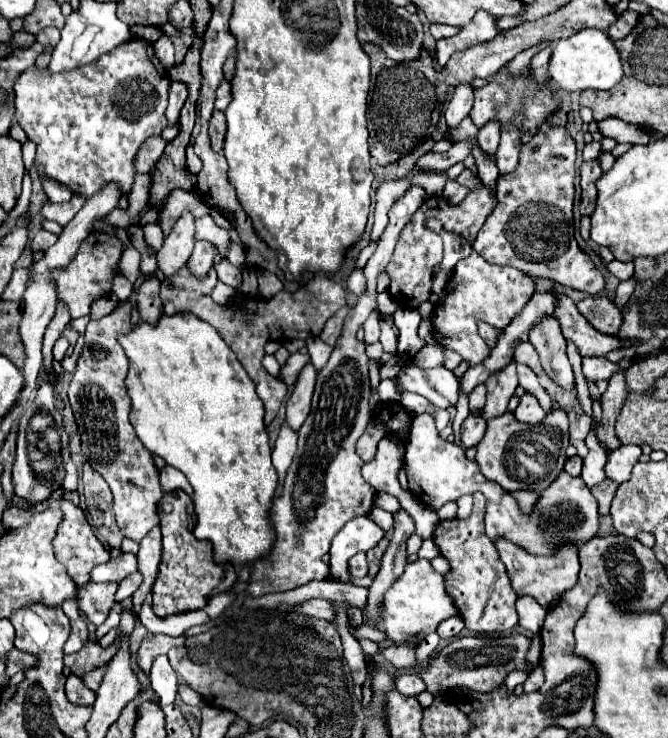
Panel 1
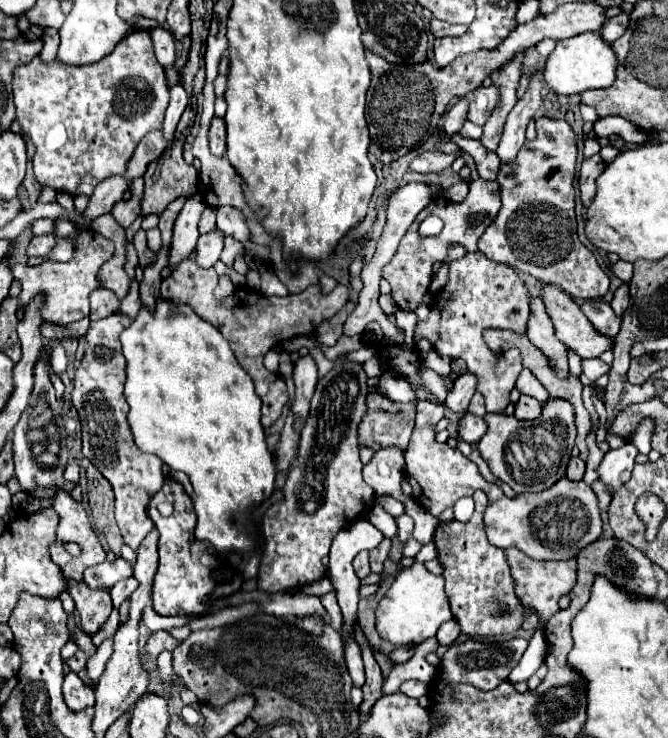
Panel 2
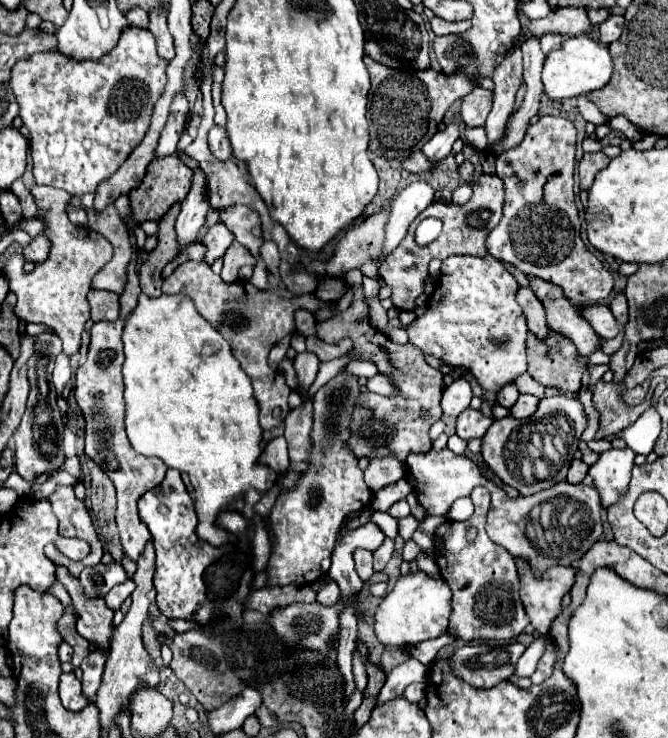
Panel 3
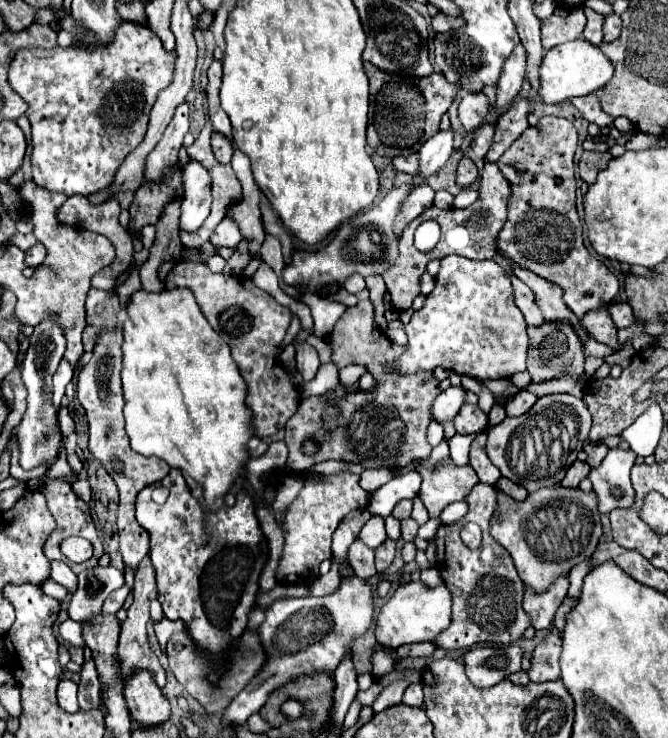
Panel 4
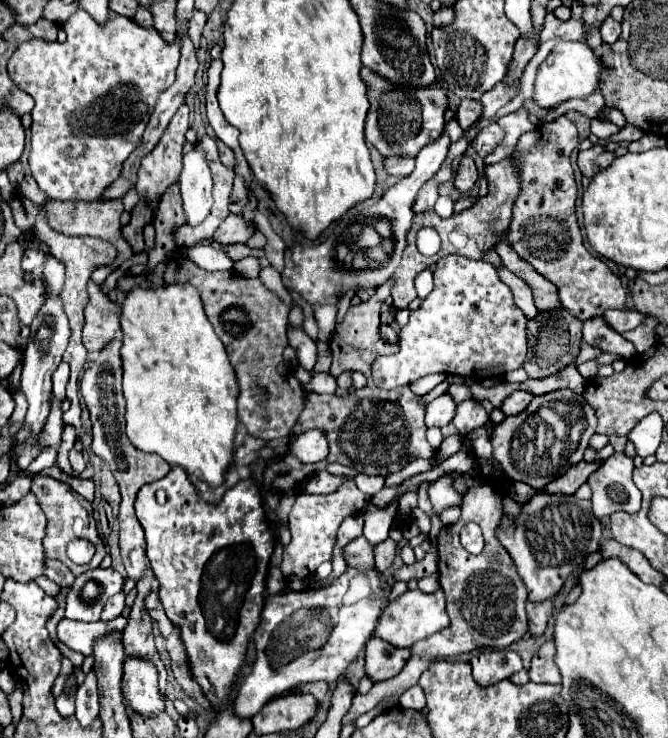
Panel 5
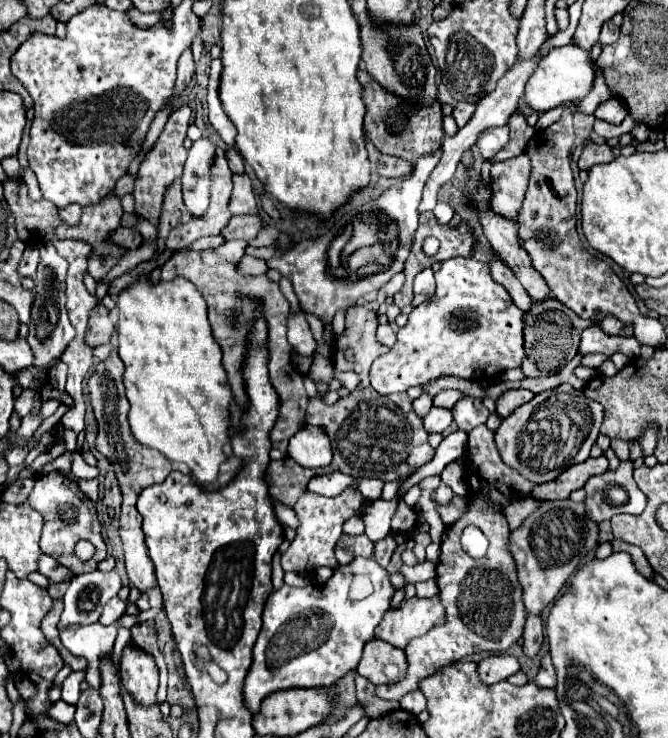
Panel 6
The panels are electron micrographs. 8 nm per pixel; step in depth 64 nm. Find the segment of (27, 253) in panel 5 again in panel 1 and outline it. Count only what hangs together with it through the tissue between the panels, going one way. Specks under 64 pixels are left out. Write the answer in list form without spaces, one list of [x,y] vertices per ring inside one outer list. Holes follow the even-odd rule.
[[[40,230],[40,232],[32,238],[32,242],[30,242],[32,252],[46,252],[52,244],[56,244],[56,240],[58,240],[56,234],[46,232],[46,230]]]

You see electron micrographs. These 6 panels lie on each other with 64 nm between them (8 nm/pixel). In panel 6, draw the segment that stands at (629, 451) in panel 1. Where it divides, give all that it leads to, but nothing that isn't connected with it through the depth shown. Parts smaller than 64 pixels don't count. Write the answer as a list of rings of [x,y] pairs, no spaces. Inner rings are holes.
[[[620,462],[616,472],[592,476],[584,490],[584,506],[588,518],[596,524],[610,520],[616,514],[640,514],[646,508],[646,496],[632,478],[632,462]]]

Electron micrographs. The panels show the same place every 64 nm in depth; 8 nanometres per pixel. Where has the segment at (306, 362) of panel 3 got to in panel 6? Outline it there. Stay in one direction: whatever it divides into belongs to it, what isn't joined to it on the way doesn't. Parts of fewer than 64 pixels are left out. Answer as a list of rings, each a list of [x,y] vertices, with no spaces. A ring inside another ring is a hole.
[[[296,312],[288,316],[288,342],[294,346],[294,352],[312,356],[316,350],[316,342],[312,338],[306,312]]]

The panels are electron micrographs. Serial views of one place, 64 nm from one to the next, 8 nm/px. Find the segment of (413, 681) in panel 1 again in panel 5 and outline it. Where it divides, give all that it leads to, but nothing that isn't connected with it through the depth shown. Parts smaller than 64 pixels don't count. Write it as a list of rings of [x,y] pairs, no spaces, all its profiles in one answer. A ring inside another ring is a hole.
[[[412,686],[410,690],[404,692],[404,696],[400,696],[400,706],[408,708],[408,710],[422,710],[426,706],[426,698],[420,686]]]

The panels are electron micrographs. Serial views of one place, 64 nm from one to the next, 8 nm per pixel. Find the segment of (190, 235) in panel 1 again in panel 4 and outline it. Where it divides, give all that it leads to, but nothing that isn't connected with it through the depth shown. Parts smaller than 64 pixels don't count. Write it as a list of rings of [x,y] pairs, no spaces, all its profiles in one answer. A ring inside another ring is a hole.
[[[188,160],[182,166],[182,216],[180,216],[180,228],[182,230],[196,230],[202,226],[202,222],[210,214],[212,204],[212,192],[210,192],[212,178],[208,176],[208,170],[198,160]]]

